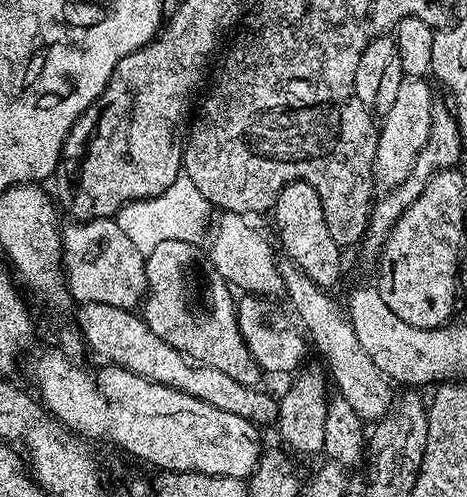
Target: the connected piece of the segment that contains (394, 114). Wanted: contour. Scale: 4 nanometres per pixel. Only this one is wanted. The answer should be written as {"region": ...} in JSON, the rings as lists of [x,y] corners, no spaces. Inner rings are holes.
{"region":[[[424,78],[405,79],[403,86],[398,90],[398,98],[395,99],[393,108],[383,113],[382,123],[378,128],[380,137],[372,171],[377,189],[397,188],[412,173],[412,167],[422,146],[426,146],[426,138],[430,138],[434,101],[432,101],[433,85],[431,83],[428,85],[428,82]]]}

